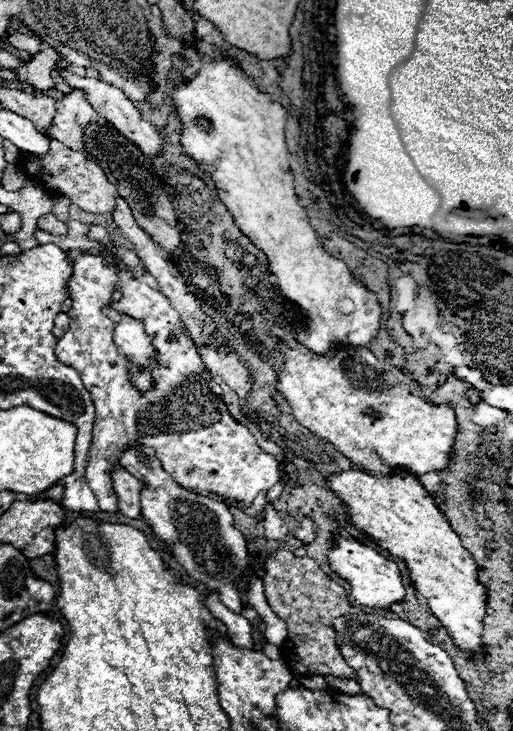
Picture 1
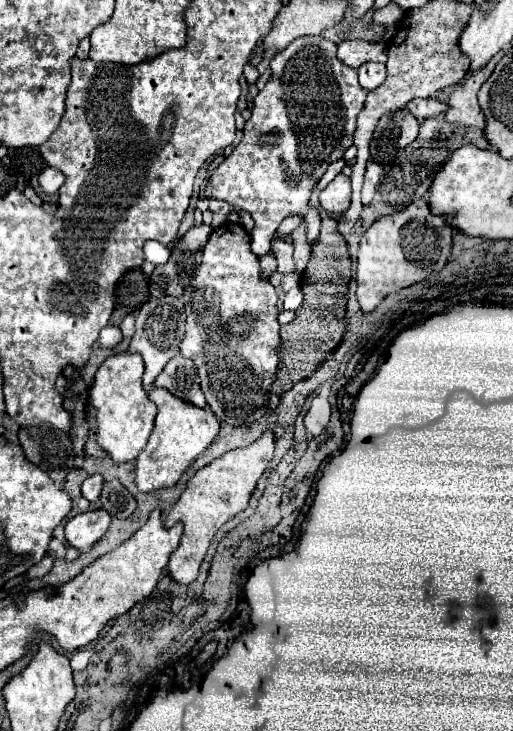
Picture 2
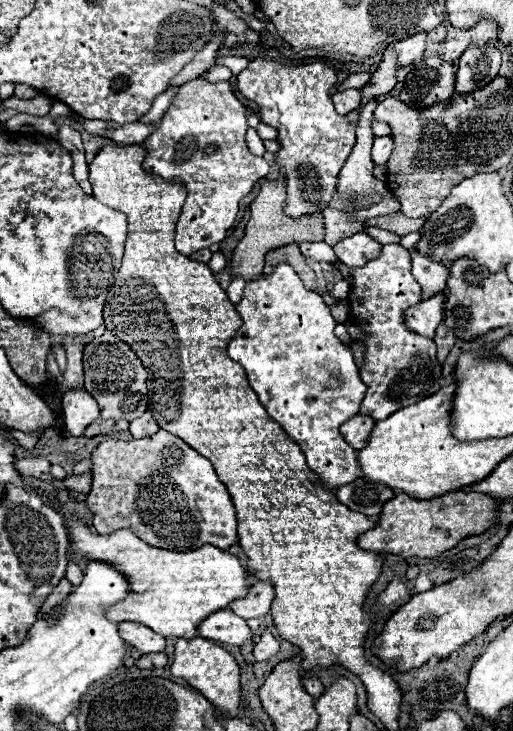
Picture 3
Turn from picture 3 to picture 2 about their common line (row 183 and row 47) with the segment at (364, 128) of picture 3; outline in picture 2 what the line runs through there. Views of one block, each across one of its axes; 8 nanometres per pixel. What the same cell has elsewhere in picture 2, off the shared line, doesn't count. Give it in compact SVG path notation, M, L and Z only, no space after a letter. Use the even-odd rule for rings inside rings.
M342 40L338 44L338 58L352 68L364 62L386 62L386 46L366 40Z

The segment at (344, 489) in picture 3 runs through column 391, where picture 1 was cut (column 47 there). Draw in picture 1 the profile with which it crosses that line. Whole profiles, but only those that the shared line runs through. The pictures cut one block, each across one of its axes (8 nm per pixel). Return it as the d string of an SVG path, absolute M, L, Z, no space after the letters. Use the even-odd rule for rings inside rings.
M58 482L58 484L54 484L52 488L48 488L46 492L34 496L32 500L54 500L56 504L62 504L62 500L64 500L64 486Z

